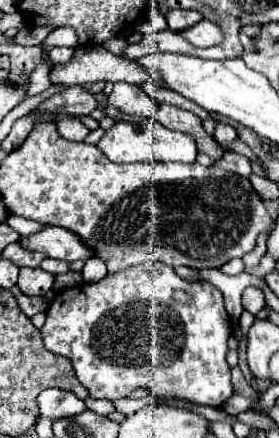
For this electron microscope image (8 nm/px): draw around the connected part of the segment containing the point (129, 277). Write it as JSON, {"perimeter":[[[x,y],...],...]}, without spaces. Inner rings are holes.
{"perimeter":[[[142,263],[138,267],[128,267],[126,271],[120,271],[120,273],[114,273],[114,275],[108,275],[104,277],[102,281],[98,283],[82,283],[78,287],[72,287],[72,289],[66,289],[66,291],[60,291],[56,293],[54,301],[50,303],[48,307],[48,313],[46,313],[46,325],[42,327],[42,339],[44,339],[44,347],[56,355],[62,355],[62,357],[68,357],[72,361],[72,367],[74,367],[74,373],[78,377],[78,381],[86,387],[88,395],[94,397],[94,399],[120,399],[120,397],[126,397],[130,391],[142,387],[142,389],[150,389],[150,393],[154,397],[160,397],[160,399],[172,399],[172,397],[178,397],[178,399],[188,399],[192,403],[198,403],[198,405],[210,405],[210,407],[222,407],[224,401],[228,401],[232,397],[232,383],[230,383],[230,367],[226,363],[226,353],[228,353],[228,347],[226,347],[226,339],[232,335],[232,327],[230,327],[230,317],[224,309],[224,297],[222,293],[208,281],[196,281],[196,283],[188,283],[184,279],[180,279],[174,269],[170,265],[164,265],[164,263]],[[174,291],[186,291],[190,297],[192,297],[192,303],[188,305],[180,305],[172,299],[172,293]]]}

